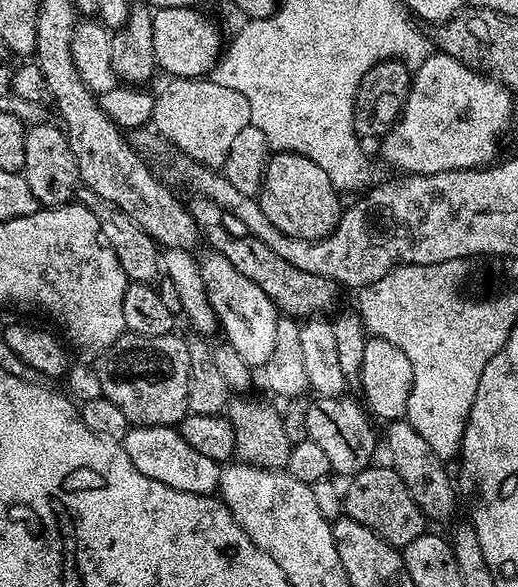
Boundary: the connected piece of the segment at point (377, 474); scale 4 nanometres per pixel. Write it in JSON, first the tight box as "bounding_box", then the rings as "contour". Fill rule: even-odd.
{"bounding_box":[342,464,428,548],"contour":[[[370,464],[349,479],[350,484],[344,488],[342,494],[342,510],[347,517],[370,528],[391,546],[402,548],[425,533],[427,527],[425,524],[428,524],[428,520],[410,496],[408,488],[394,468],[386,464],[385,466],[376,465]]]}

